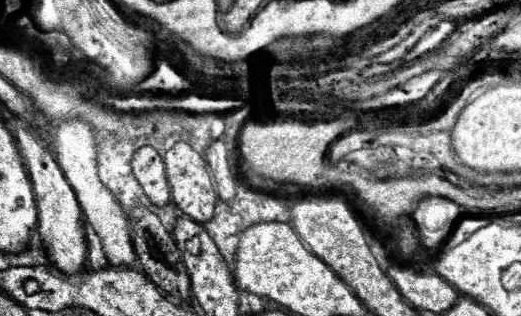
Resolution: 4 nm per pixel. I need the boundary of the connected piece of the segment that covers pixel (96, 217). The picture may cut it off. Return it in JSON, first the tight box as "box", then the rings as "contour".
{"box":[51,120,136,267],"contour":[[[64,120],[58,124],[57,134],[51,138],[55,156],[67,176],[77,201],[81,201],[83,218],[92,236],[99,238],[99,247],[107,254],[106,262],[113,267],[136,266],[133,237],[130,236],[129,212],[119,203],[117,197],[109,191],[99,174],[98,153],[101,148],[97,133],[87,123],[79,120]]]}

